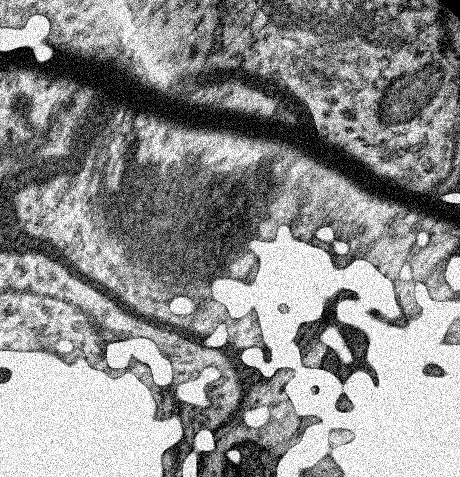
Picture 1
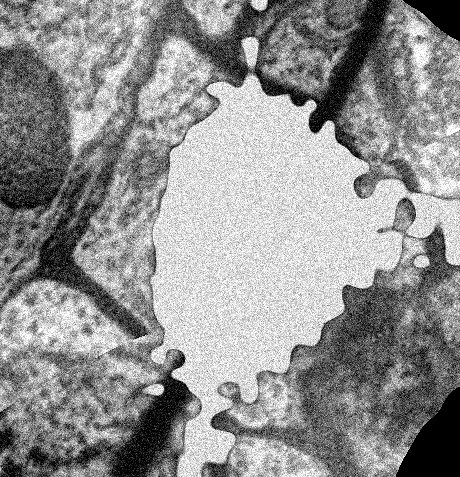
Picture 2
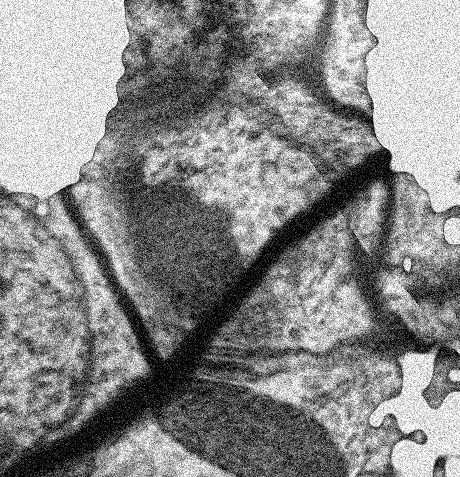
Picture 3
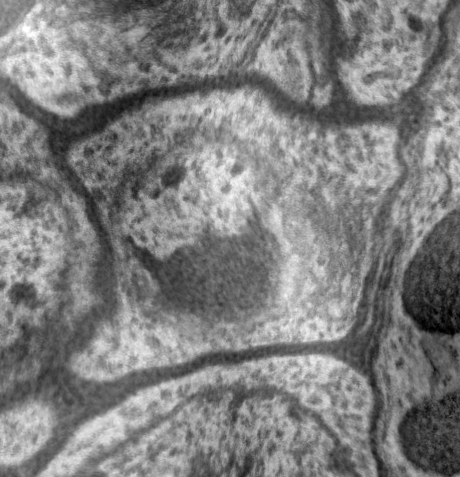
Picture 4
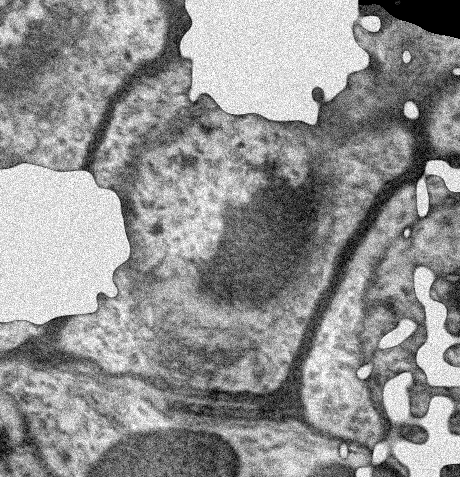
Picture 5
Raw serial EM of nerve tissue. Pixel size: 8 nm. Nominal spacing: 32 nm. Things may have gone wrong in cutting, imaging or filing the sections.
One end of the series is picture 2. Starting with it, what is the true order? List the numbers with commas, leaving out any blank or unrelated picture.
2, 3, 5, 1, 4

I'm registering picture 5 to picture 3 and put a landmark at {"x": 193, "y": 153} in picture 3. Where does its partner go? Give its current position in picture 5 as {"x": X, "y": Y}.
{"x": 264, "y": 149}

